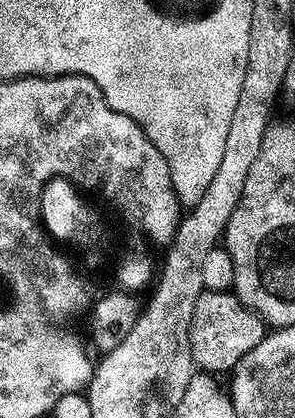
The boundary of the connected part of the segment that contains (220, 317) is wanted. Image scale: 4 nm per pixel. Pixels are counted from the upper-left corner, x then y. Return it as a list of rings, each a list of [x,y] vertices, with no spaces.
[[[203,290],[201,296],[197,296],[197,304],[193,304],[193,320],[189,332],[192,363],[200,371],[212,376],[222,375],[222,370],[234,371],[241,356],[253,352],[253,348],[257,348],[257,344],[261,344],[264,333],[265,323],[263,319],[254,314],[231,290]]]

